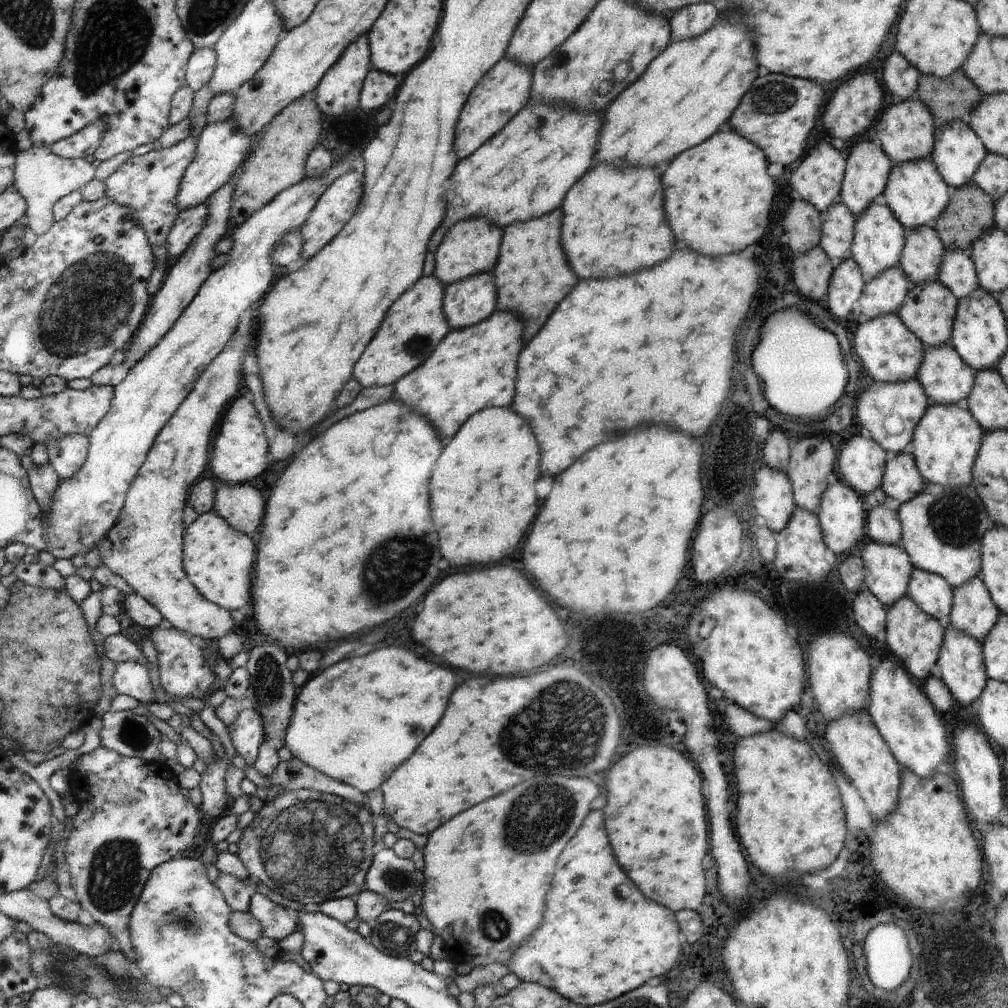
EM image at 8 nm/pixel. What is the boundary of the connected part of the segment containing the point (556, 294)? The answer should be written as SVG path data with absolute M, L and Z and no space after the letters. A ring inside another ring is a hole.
M555 210L543 218L529 220L529 238L527 238L527 222L511 224L505 228L502 246L495 270L495 286L498 288L498 308L507 308L509 312L517 310L515 314L525 318L527 322L539 322L539 326L527 326L525 342L529 342L553 314L557 304L577 286L577 274L573 272L563 244L561 244L561 228L563 228L563 210Z

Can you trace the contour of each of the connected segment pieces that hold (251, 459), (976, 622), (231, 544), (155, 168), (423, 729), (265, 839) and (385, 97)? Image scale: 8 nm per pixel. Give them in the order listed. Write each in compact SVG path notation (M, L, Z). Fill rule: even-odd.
M237 398L224 413L217 430L215 444L212 449L212 475L230 484L245 484L253 478L261 476L269 462L269 440L265 424L257 412L257 408L247 398Z
M973 576L952 589L950 613L945 622L981 643L999 614L981 579Z
M214 510L199 515L195 522L186 527L184 542L184 567L187 576L203 596L229 612L243 606L245 608L251 602L253 572L257 560L257 546L253 538L233 528Z
M191 136L171 148L161 148L161 150L152 150L147 154L135 156L127 160L111 176L103 177L104 195L131 208L131 212L135 212L139 224L146 230L151 246L154 248L157 264L161 264L167 270L172 262L169 260L166 242L175 220L178 219L179 188L182 187L187 168L195 162L198 155L198 142L199 137Z
M389 646L361 658L343 660L319 676L315 674L308 677L299 686L294 718L287 730L286 747L293 757L337 782L353 786L364 793L379 790L394 770L413 756L419 744L441 722L441 716L449 704L449 696L457 686L455 678L457 676L451 668L435 664L425 656L399 646Z
M301 789L278 794L272 802L264 803L253 821L243 829L240 841L233 850L248 871L251 880L262 882L278 894L305 906L319 906L328 900L357 898L366 890L367 873L375 855L375 820L369 807L353 804L335 794Z
M372 68L367 75L360 106L365 110L373 111L383 108L389 100L395 98L399 88L397 78L388 72L381 72L379 69Z

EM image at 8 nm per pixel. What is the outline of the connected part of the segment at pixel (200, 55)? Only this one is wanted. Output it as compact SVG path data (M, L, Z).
M196 48L187 69L188 85L194 90L201 90L210 83L218 67L218 53L214 48Z

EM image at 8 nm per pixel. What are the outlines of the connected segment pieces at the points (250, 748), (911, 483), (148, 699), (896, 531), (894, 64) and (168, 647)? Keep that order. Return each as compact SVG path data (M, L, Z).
M246 708L228 728L228 734L236 753L246 764L255 767L261 745L267 738L265 718L257 710Z
M903 452L888 455L883 464L880 487L886 496L897 502L911 500L923 488L923 481L913 457Z
M136 661L116 665L113 686L118 693L127 694L142 704L159 704L153 697L147 667Z
M885 503L877 504L867 511L867 518L864 522L865 531L869 540L877 544L898 545L900 536L899 519L895 511L890 510Z
M893 52L884 64L882 79L889 94L897 100L913 98L920 72L897 52Z
M161 624L154 628L151 640L158 651L157 665L162 688L178 698L204 700L213 684L217 684L217 674L207 666L205 654L193 644L191 635L168 624Z

